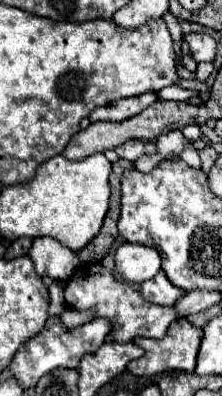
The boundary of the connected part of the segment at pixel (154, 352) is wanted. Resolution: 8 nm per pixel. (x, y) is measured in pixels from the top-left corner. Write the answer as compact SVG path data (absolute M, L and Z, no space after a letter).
M176 319L170 323L168 333L162 339L148 339L148 337L134 337L134 343L142 347L146 353L144 357L130 361L128 371L134 375L158 375L158 373L168 373L168 371L186 371L192 373L196 367L196 357L200 349L200 341L204 337L204 331L190 325L188 319Z

